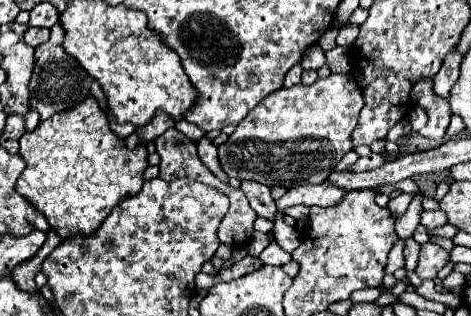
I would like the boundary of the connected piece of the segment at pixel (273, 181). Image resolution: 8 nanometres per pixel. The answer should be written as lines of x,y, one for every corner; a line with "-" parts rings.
330,73
326,79
318,79
312,85
298,83
290,89
282,87
280,91
266,95
266,99
262,99
262,103
256,105
242,119
240,125
236,125
236,131
228,137
228,141
218,147
220,165
228,173
228,177
252,179
268,187
282,185
286,189
292,189
298,185
320,185
334,171
336,163
354,149
352,131
358,123
362,105
362,91
356,87
356,81
346,73

